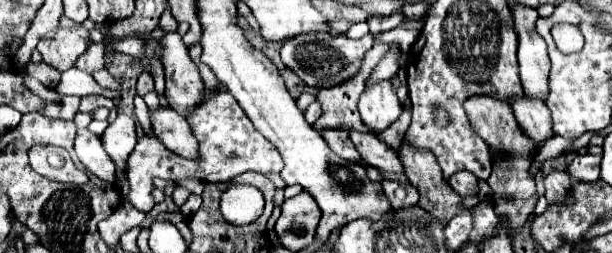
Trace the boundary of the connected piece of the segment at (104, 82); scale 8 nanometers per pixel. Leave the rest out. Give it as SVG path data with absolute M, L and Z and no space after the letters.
M107 68L96 71L93 77L102 88L117 91L120 96L122 95L121 79L113 75Z

